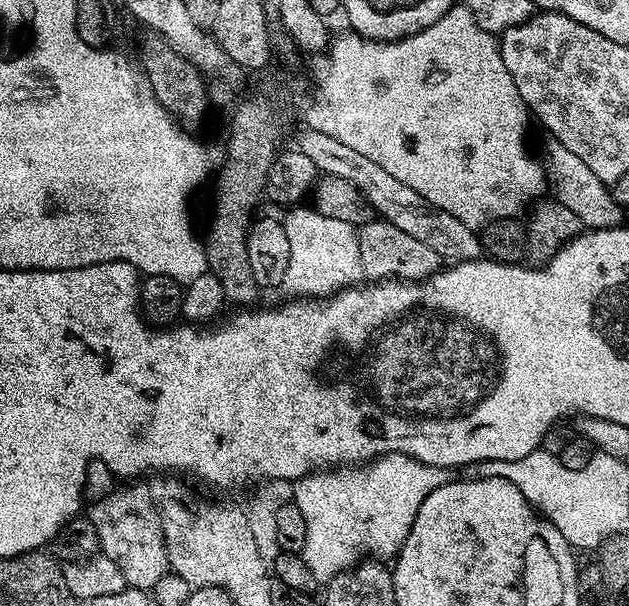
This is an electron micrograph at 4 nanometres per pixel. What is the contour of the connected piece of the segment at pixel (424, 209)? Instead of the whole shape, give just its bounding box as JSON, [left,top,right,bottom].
[296,127,484,261]

